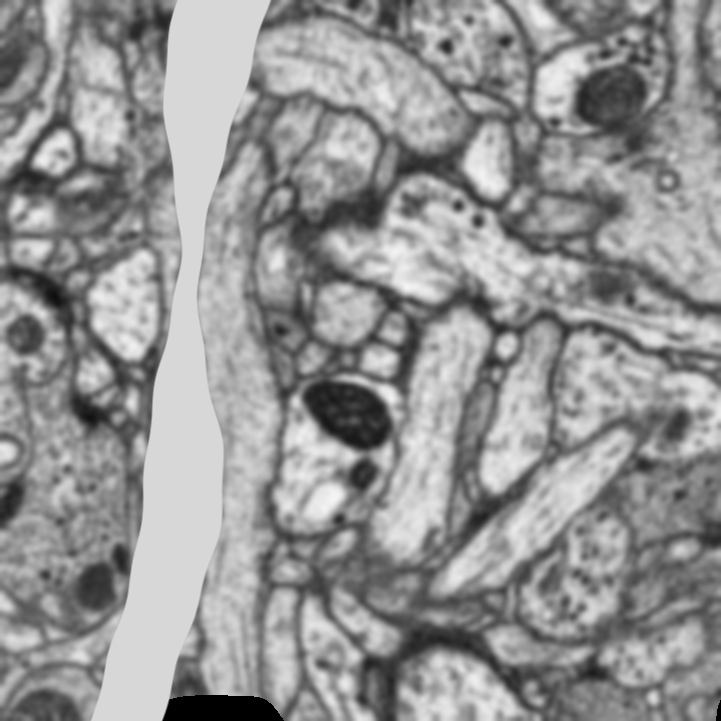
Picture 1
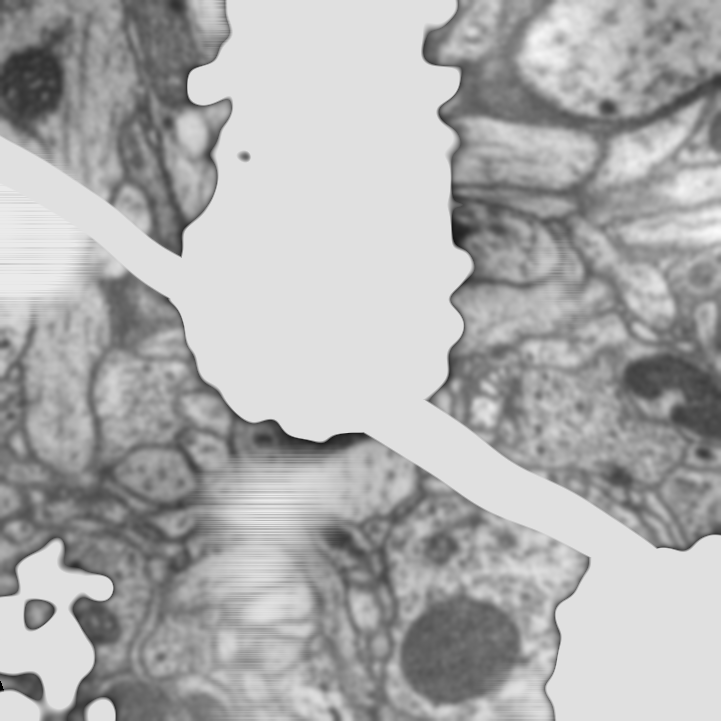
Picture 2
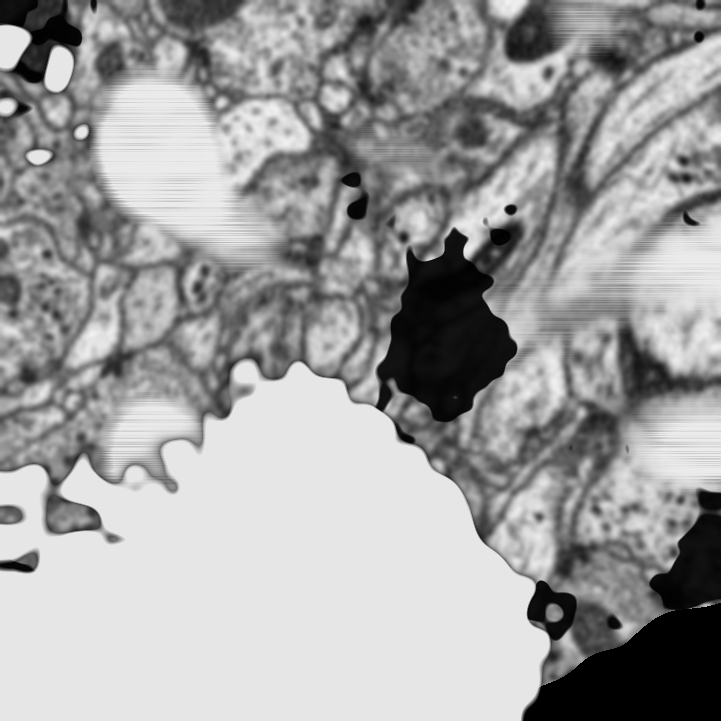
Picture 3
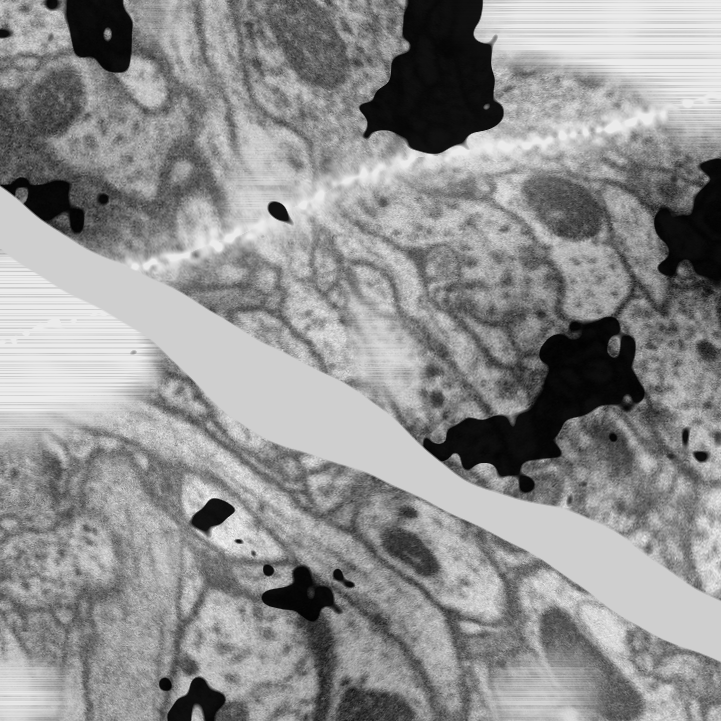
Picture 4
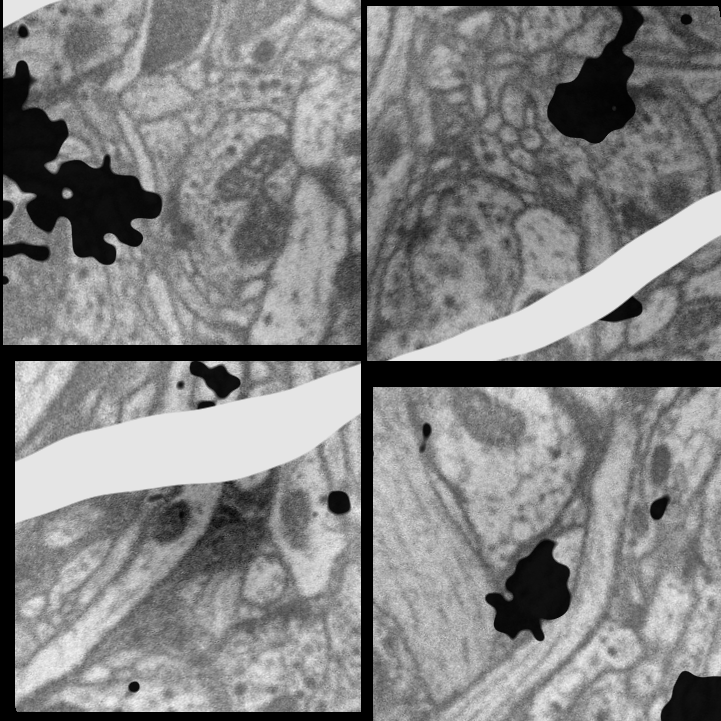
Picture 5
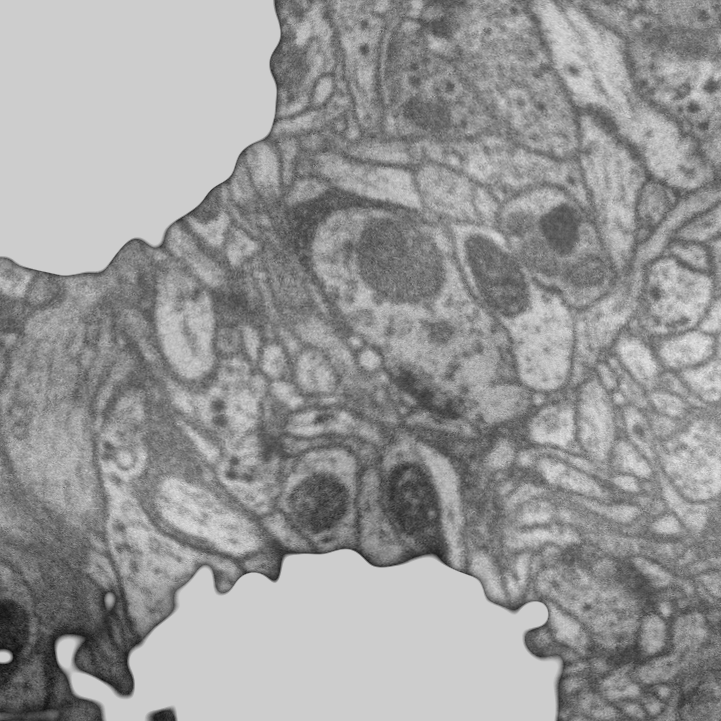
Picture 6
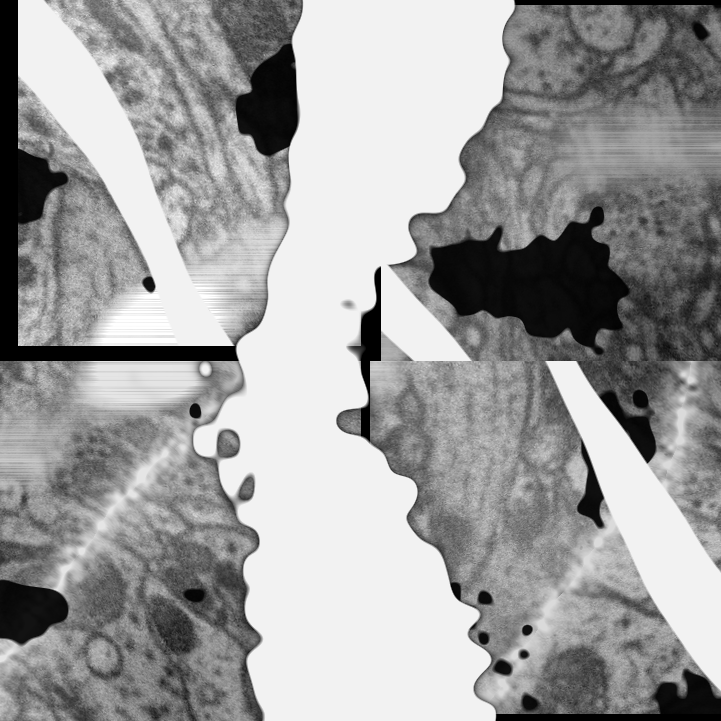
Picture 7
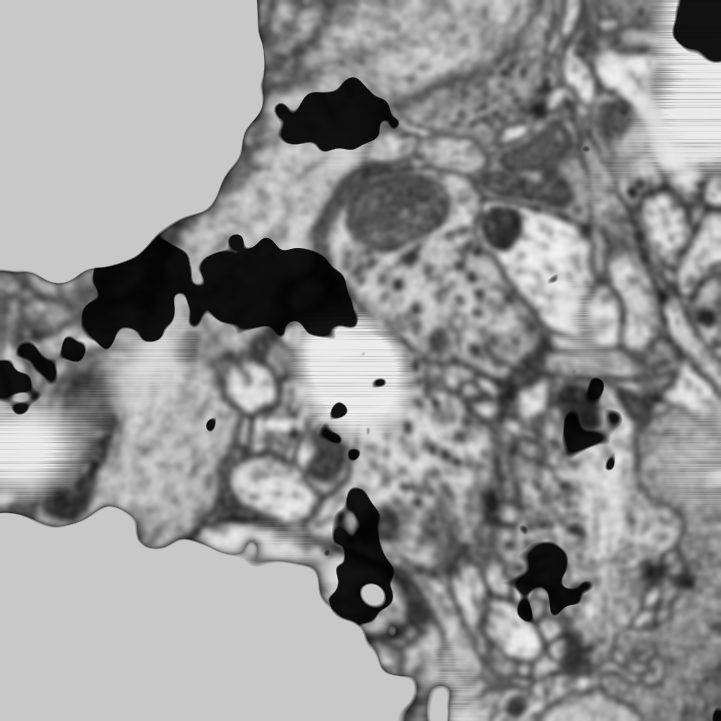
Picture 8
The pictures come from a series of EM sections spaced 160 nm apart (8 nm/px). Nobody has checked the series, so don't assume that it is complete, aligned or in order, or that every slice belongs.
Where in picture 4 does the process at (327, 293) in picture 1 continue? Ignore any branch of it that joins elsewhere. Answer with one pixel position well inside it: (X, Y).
(375, 288)

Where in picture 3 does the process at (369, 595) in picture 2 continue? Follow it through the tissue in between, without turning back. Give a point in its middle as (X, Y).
(171, 58)

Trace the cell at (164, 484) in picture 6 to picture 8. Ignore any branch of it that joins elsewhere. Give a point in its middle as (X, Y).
(276, 489)

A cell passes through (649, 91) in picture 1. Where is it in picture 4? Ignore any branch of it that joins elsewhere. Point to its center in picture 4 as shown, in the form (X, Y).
(144, 79)

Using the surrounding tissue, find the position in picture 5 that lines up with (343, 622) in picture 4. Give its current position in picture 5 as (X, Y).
(578, 453)

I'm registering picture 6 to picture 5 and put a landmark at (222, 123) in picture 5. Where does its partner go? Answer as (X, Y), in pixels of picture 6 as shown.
(500, 141)

